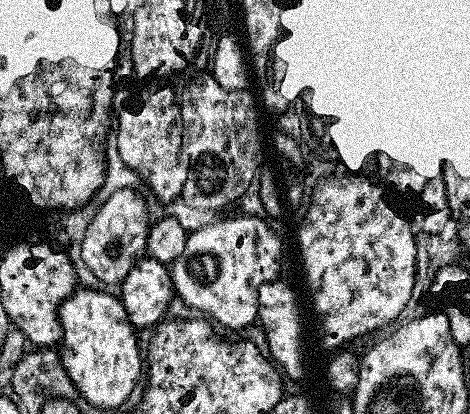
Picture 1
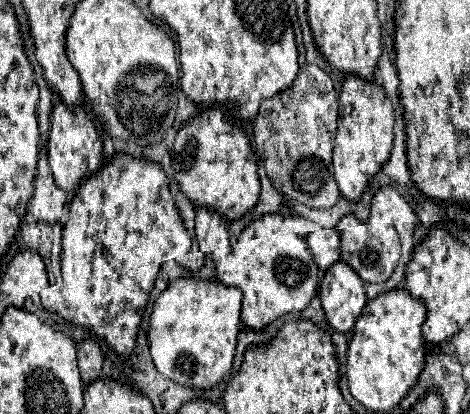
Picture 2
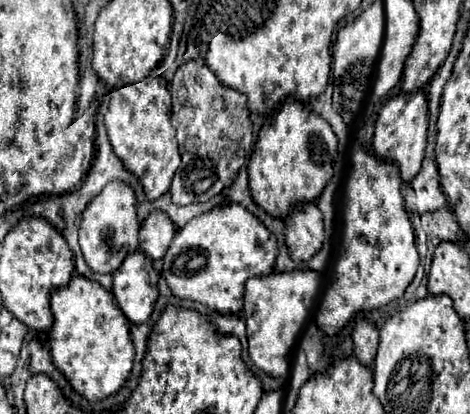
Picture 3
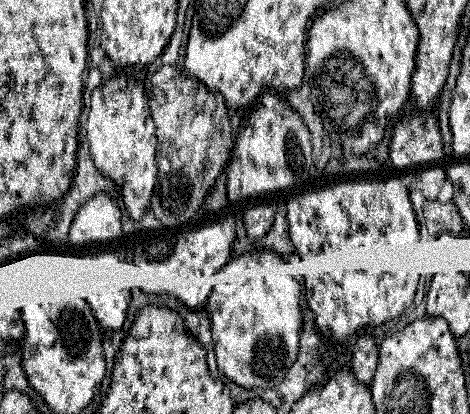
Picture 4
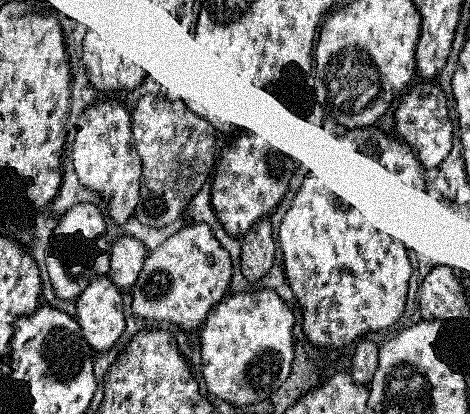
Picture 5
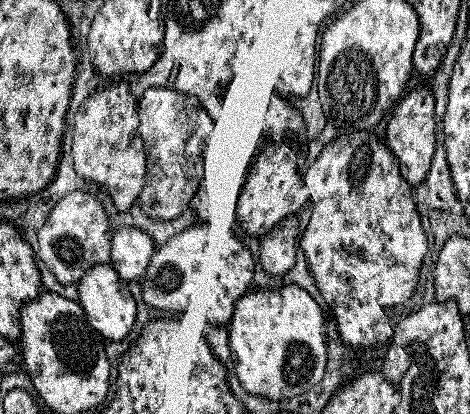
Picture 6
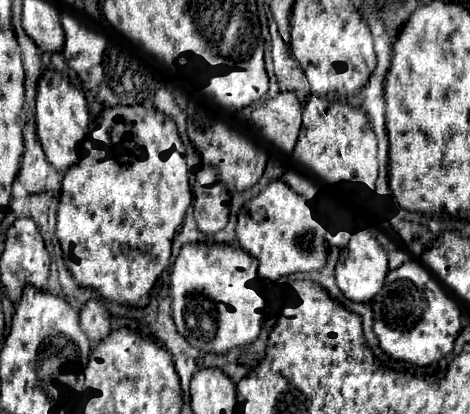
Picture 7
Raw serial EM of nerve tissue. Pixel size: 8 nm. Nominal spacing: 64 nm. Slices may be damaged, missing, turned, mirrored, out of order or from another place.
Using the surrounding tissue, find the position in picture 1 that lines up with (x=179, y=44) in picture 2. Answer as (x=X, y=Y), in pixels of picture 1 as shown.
(x=270, y=48)

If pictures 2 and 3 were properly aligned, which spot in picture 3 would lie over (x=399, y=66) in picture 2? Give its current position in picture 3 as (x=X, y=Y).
(x=76, y=79)

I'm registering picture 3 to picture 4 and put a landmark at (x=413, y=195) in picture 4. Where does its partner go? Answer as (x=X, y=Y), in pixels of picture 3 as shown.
(x=409, y=207)

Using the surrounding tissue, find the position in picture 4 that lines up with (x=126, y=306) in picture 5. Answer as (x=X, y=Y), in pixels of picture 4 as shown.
(x=130, y=259)

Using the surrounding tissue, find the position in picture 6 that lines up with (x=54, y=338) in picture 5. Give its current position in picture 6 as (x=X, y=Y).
(x=64, y=326)

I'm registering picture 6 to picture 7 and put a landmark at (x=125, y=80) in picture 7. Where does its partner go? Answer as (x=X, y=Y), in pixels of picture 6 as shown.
(x=360, y=105)

